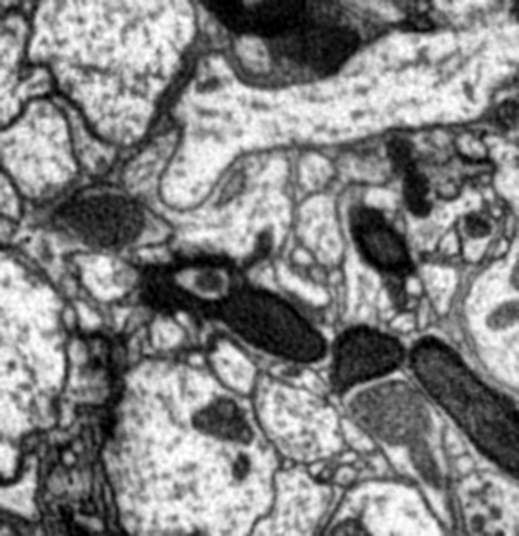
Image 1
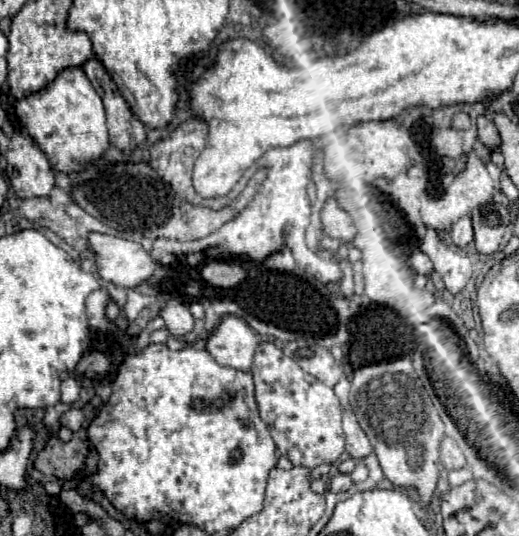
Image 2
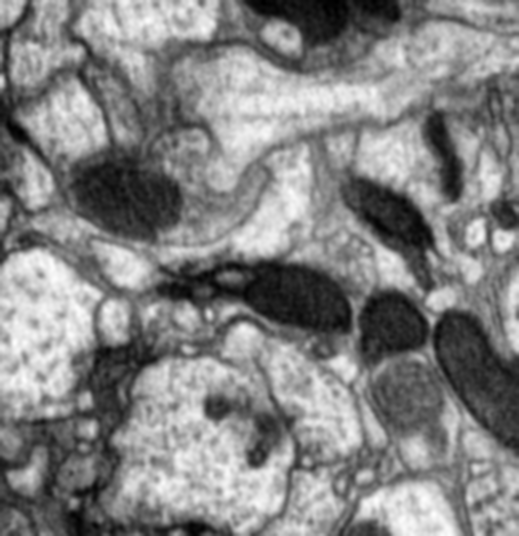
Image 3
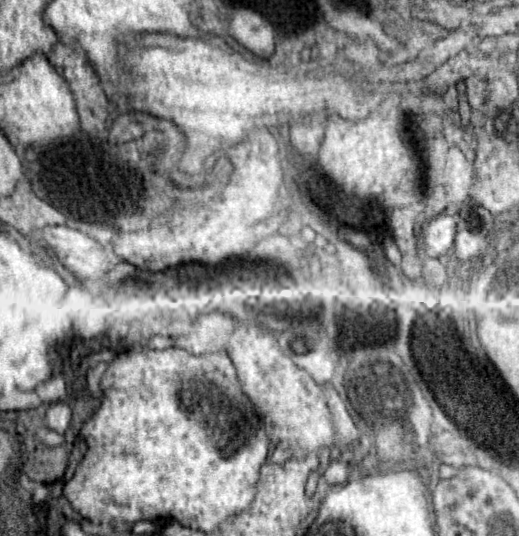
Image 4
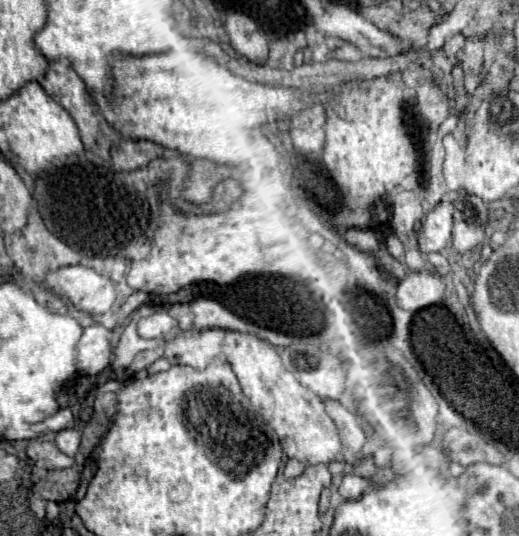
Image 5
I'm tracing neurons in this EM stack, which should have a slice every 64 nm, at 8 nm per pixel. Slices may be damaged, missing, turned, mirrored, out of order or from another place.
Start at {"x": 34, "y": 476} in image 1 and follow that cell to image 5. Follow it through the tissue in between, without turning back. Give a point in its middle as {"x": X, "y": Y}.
{"x": 2, "y": 464}

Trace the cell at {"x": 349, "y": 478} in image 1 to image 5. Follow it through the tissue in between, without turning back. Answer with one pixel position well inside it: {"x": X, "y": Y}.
{"x": 354, "y": 486}

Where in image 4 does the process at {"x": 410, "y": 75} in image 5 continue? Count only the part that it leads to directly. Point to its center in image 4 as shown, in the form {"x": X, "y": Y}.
{"x": 433, "y": 125}

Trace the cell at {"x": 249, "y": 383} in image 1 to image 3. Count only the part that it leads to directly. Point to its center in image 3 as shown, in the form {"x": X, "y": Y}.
{"x": 242, "y": 342}

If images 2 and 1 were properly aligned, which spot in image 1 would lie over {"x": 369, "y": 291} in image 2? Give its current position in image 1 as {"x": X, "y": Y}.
{"x": 351, "y": 312}

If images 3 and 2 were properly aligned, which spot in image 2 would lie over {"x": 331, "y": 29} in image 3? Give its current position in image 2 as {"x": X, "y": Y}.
{"x": 329, "y": 21}

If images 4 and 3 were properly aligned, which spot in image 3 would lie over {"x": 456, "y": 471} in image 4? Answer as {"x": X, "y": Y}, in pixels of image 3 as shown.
{"x": 486, "y": 468}

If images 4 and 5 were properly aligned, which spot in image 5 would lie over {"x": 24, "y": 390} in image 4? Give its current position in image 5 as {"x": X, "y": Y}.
{"x": 32, "y": 423}

